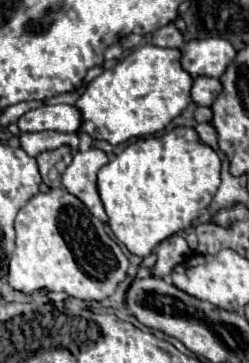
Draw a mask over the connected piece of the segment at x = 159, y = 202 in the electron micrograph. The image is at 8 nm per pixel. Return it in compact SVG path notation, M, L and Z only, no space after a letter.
M178 126L164 136L138 138L98 172L98 192L110 218L112 232L132 254L148 256L164 238L190 228L198 212L208 208L220 186L220 168L222 160L218 152L204 144L194 128Z

